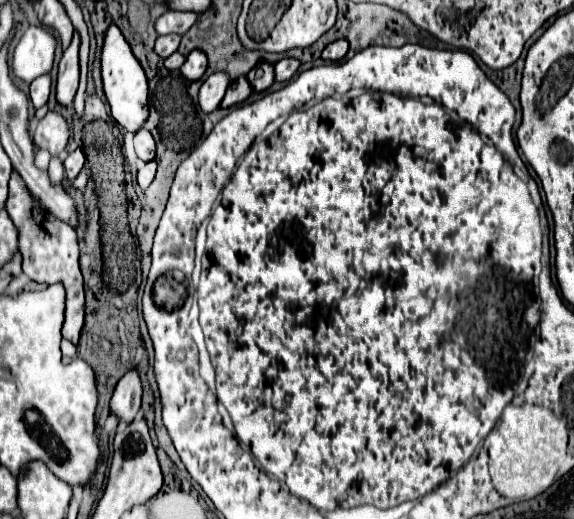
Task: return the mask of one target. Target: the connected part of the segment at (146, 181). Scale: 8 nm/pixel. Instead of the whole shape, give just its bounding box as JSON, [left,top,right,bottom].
[136,160,156,190]

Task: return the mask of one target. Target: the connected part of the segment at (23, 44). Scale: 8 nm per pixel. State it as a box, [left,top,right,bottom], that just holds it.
[12,26,56,84]

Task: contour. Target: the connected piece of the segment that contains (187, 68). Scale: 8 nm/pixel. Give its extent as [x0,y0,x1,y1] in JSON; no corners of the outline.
[180,50,208,80]

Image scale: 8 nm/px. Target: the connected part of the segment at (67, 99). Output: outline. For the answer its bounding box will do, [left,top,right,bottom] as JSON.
[56,34,80,108]

